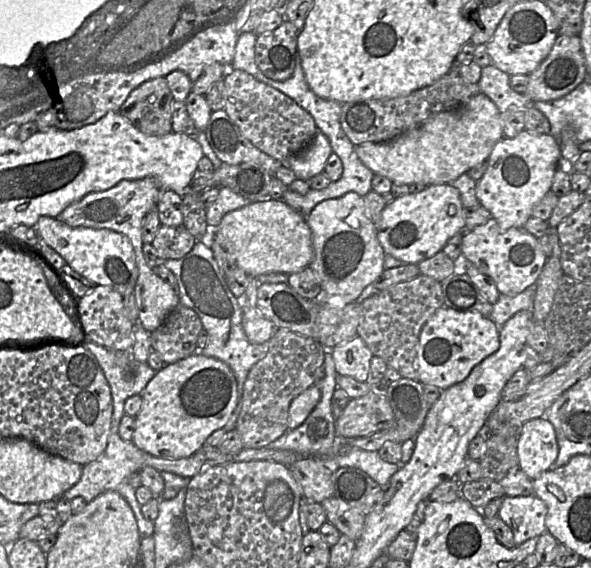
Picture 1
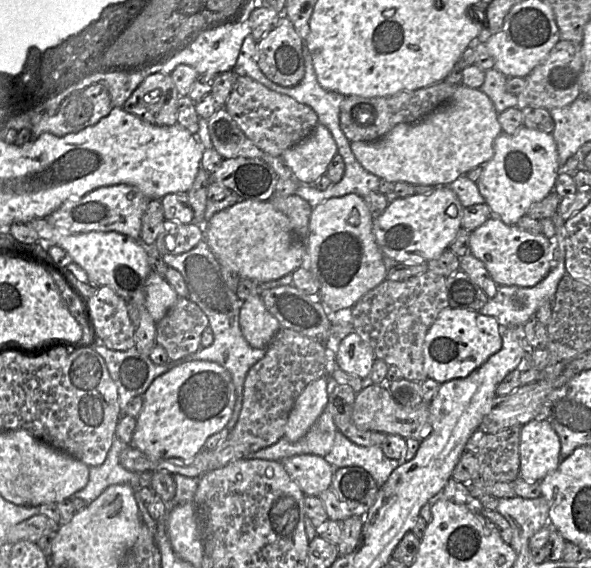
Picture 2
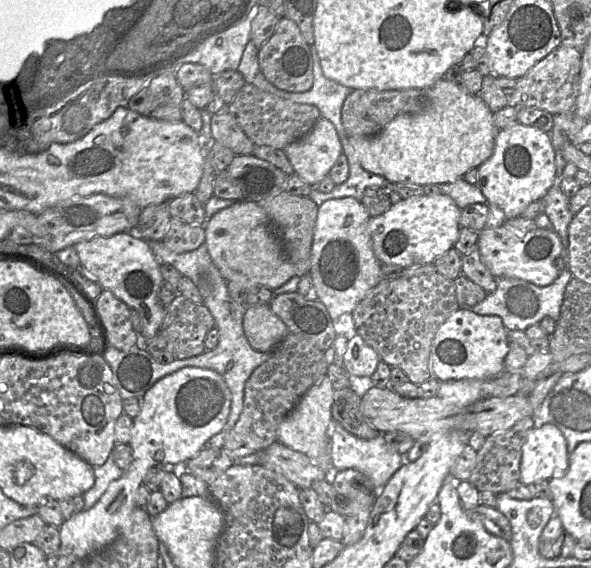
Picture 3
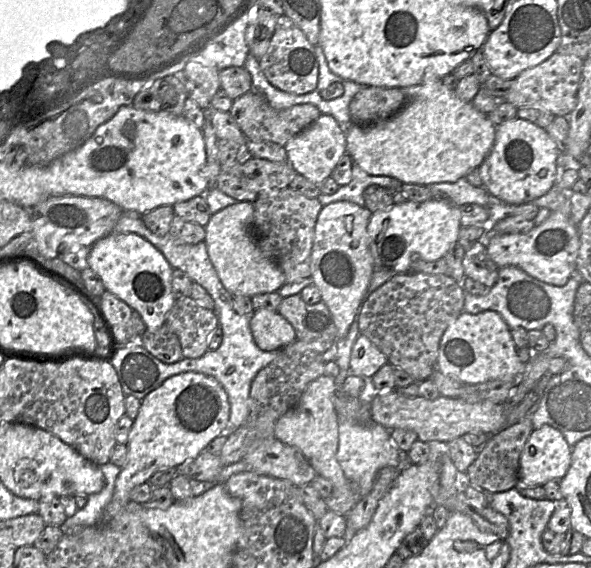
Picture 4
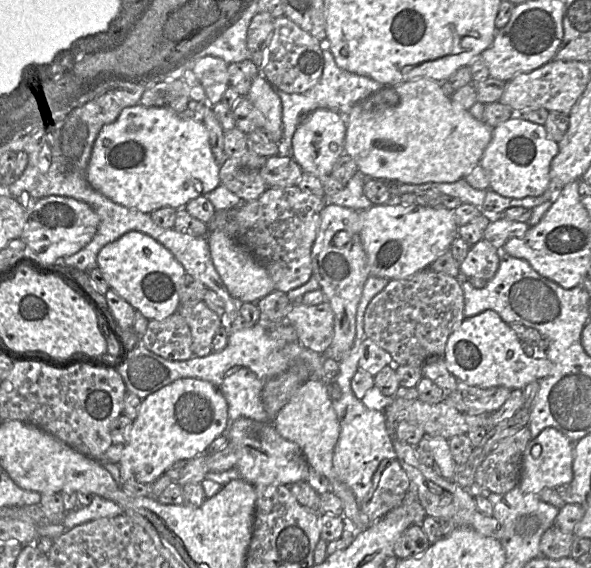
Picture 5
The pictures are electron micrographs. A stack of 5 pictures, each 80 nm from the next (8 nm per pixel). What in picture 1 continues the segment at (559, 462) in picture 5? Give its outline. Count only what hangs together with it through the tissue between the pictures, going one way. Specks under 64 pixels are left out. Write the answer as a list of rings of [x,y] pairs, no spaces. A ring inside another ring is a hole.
[[[547,418],[525,422],[518,437],[518,463],[530,479],[553,469],[559,446],[553,424]]]

